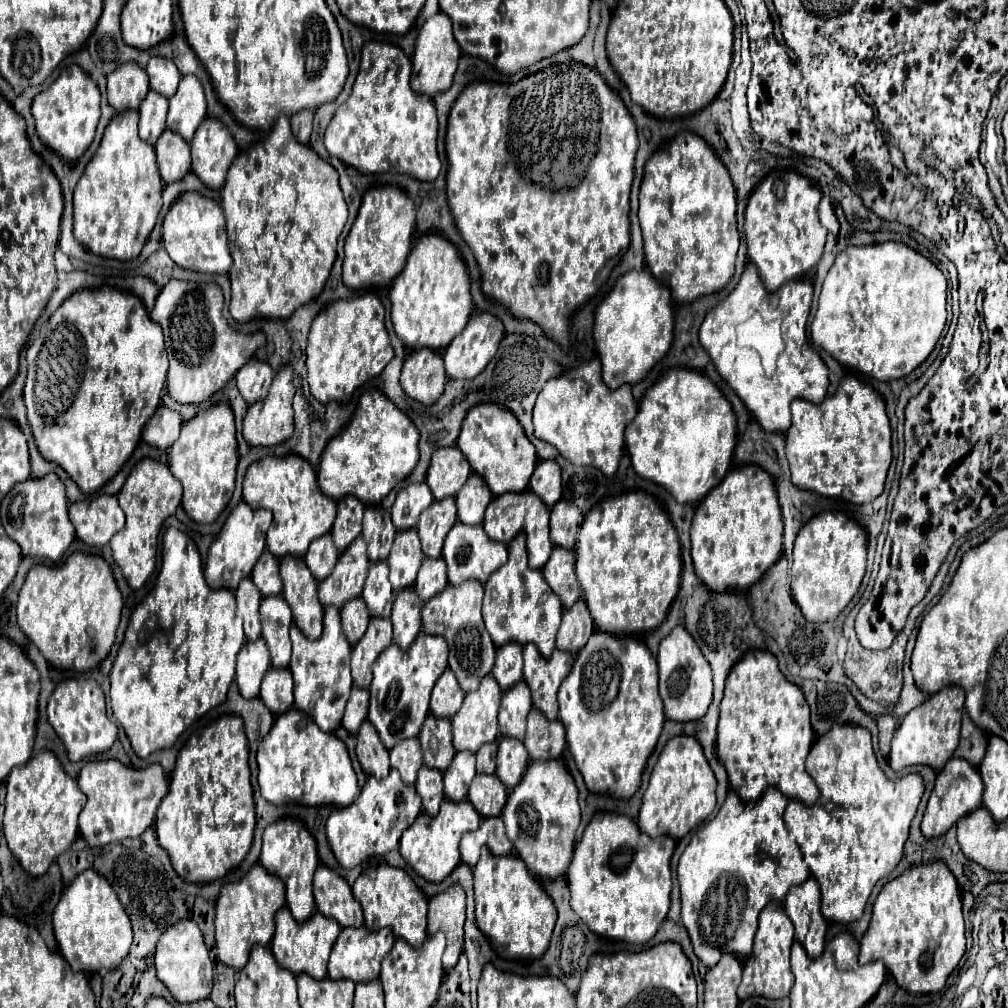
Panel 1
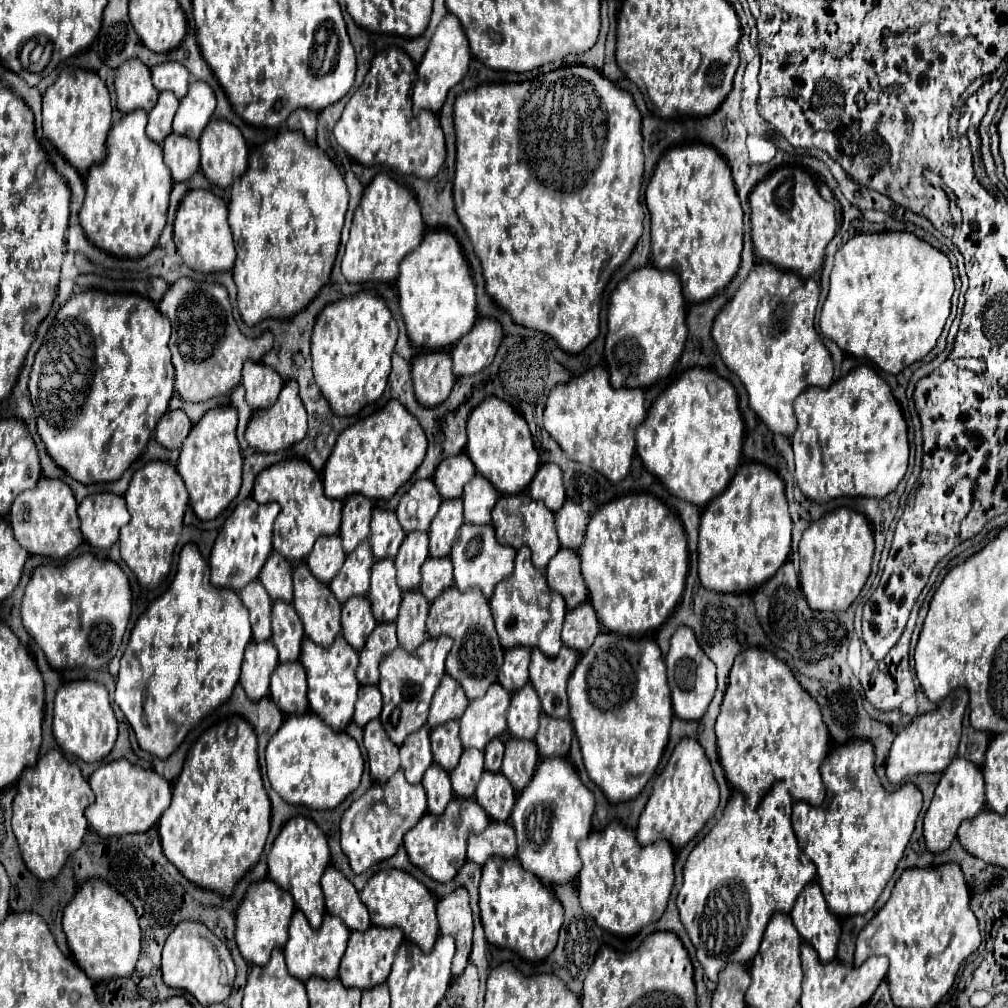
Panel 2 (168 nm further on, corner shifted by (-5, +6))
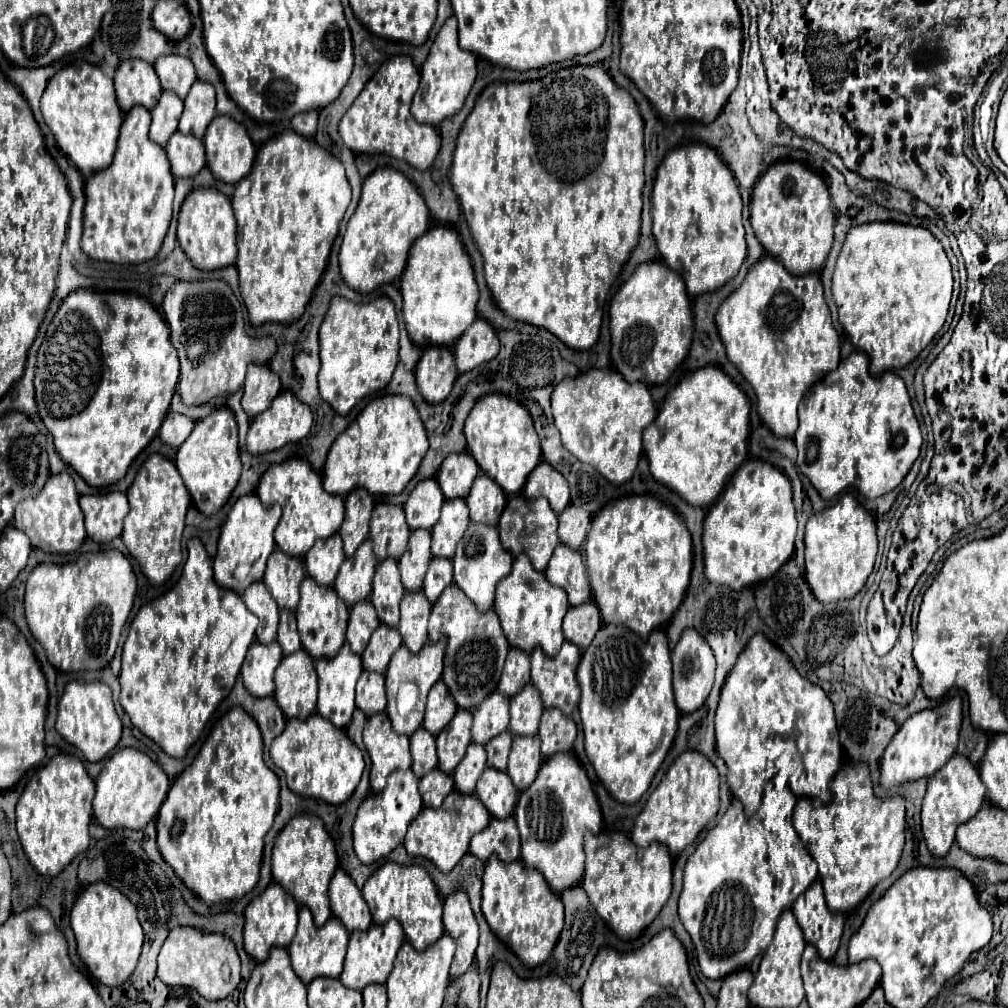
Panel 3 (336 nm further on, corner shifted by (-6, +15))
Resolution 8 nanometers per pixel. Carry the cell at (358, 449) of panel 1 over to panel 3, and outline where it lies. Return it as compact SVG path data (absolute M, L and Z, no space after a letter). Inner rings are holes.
M384 395L370 401L358 419L332 443L322 469L322 485L328 493L340 497L358 487L372 495L396 495L416 475L426 451L426 429L412 401L400 395Z

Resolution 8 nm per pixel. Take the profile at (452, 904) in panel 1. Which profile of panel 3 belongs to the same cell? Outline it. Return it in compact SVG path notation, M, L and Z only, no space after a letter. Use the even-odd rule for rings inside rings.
M456 891L446 897L444 929L456 941L456 955L450 967L450 975L456 979L466 973L478 947L478 923L474 919L470 899L464 891Z

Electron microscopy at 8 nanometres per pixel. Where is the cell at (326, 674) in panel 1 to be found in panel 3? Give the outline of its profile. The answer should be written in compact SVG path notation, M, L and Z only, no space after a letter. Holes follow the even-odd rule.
M344 643L340 653L334 657L334 661L316 661L318 671L318 715L322 715L326 721L330 721L336 729L346 729L352 721L352 713L356 709L354 705L354 687L362 673L362 661L358 655L350 651L350 645Z

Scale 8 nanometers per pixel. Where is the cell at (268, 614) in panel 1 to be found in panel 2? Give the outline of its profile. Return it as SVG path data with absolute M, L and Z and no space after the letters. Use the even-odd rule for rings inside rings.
M273 602L273 636L271 642L279 652L279 662L297 660L301 654L303 624L289 602Z

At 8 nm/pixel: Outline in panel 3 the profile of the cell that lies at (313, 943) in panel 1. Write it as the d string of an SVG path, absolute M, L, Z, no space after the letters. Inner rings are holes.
M300 907L300 921L298 921L298 931L296 937L292 939L288 953L292 959L292 967L294 973L302 979L304 985L308 985L310 981L314 981L316 977L338 977L342 973L342 965L344 965L344 953L346 953L346 945L348 945L348 931L344 929L344 925L340 925L340 921L334 921L334 917L330 917L326 921L326 925L316 927L312 921L312 913L308 907Z

